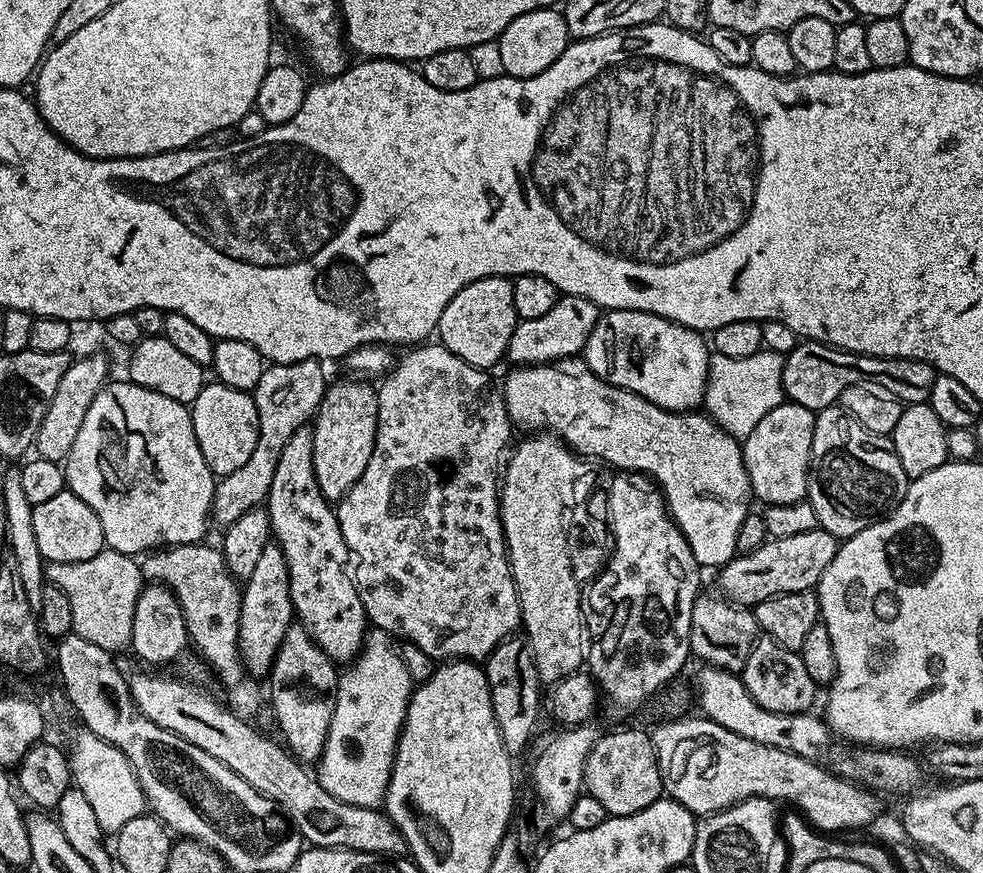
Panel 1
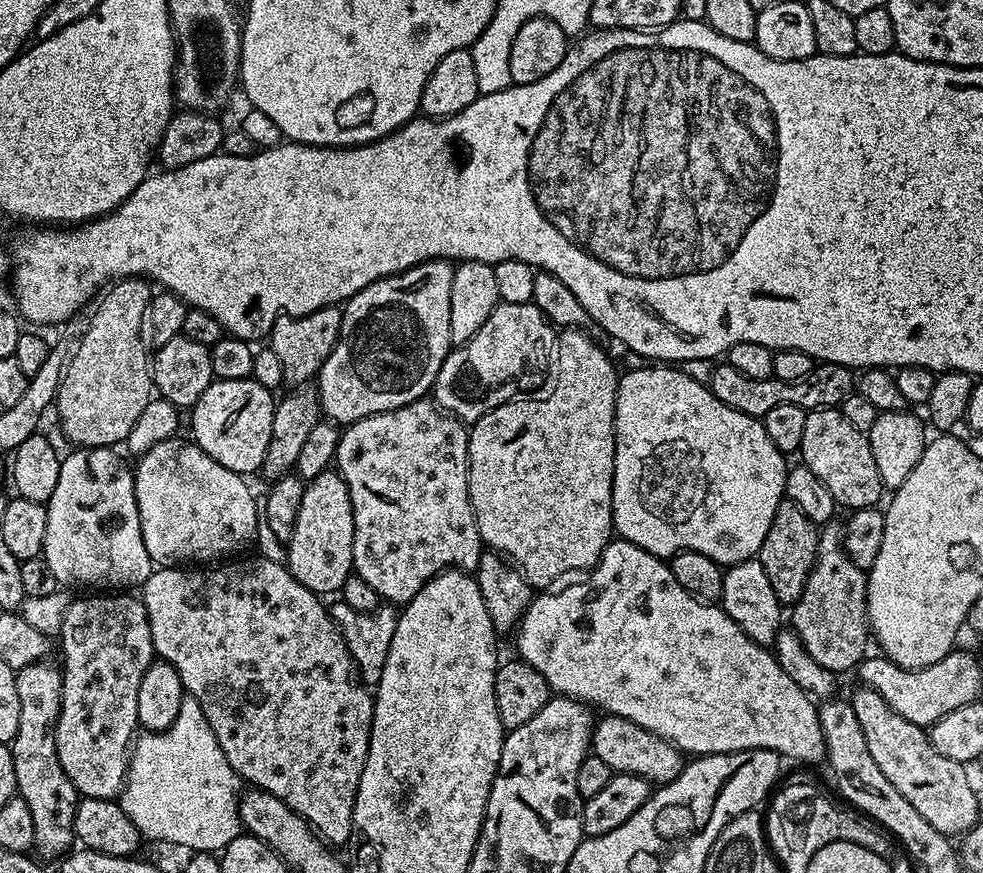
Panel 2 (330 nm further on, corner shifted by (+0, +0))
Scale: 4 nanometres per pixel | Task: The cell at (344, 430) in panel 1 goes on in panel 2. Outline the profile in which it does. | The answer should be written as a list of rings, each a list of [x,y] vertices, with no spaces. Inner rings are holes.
[[[339,471],[323,472],[318,474],[318,478],[305,483],[302,506],[298,506],[298,522],[294,522],[286,548],[286,567],[295,580],[302,582],[302,586],[317,594],[336,594],[341,591],[343,583],[354,572],[354,510],[350,502],[350,490]]]

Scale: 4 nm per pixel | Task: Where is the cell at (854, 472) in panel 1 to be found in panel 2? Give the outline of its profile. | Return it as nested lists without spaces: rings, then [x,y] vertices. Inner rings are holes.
[[[839,407],[813,408],[808,412],[799,455],[803,464],[818,474],[822,486],[834,494],[837,505],[844,507],[845,504],[848,510],[855,510],[875,508],[881,503],[880,495],[885,495],[886,489],[878,474],[878,465],[874,462],[874,450],[870,450],[867,435],[854,430]]]

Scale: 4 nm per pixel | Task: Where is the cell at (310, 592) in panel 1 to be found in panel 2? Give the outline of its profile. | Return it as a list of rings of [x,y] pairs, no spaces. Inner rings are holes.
[[[427,260],[425,264],[419,264],[405,272],[399,272],[393,276],[382,278],[373,284],[368,284],[366,290],[358,290],[358,294],[354,294],[347,300],[342,308],[344,317],[340,327],[340,337],[334,346],[334,350],[321,366],[318,377],[320,411],[331,423],[337,426],[347,426],[367,416],[401,408],[415,400],[423,400],[431,393],[432,383],[438,378],[438,370],[442,370],[442,362],[447,358],[450,349],[453,347],[450,338],[450,286],[454,286],[455,273],[456,270],[451,260]]]

